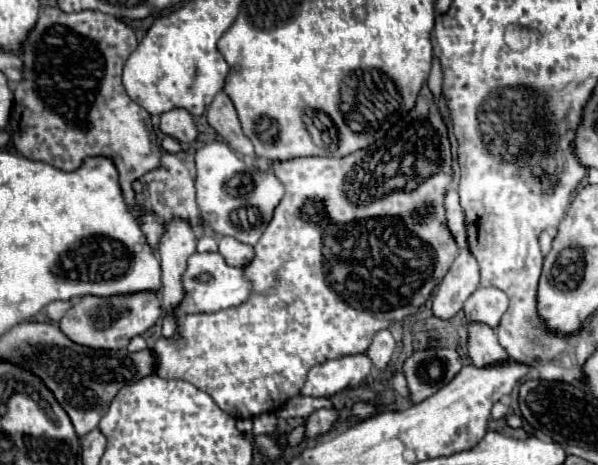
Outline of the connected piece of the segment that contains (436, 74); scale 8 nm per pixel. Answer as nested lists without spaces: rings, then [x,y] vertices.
[[[433,58],[427,84],[429,84],[429,90],[433,92],[433,96],[435,96],[435,100],[437,100],[439,94],[441,94],[441,84],[443,84],[443,72],[441,72],[441,64],[439,64],[437,58]]]

